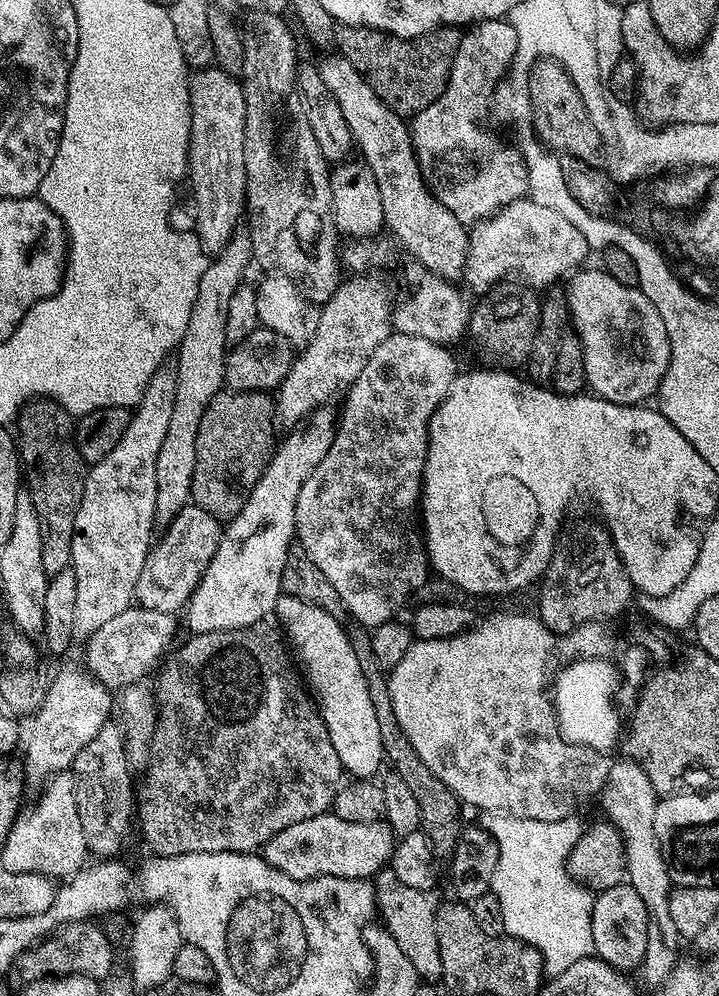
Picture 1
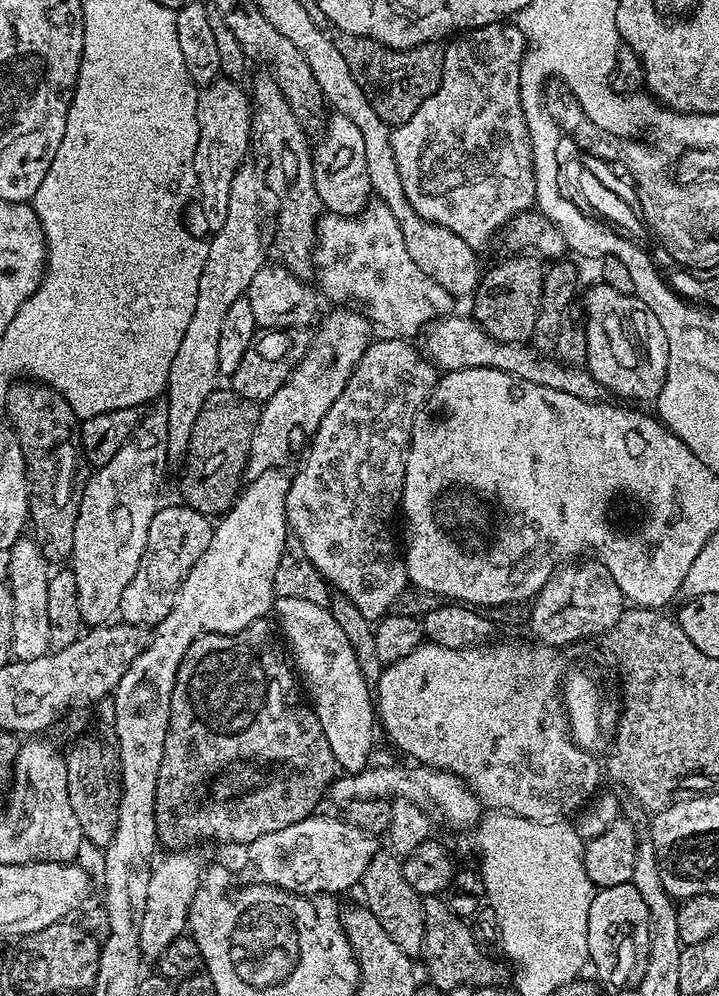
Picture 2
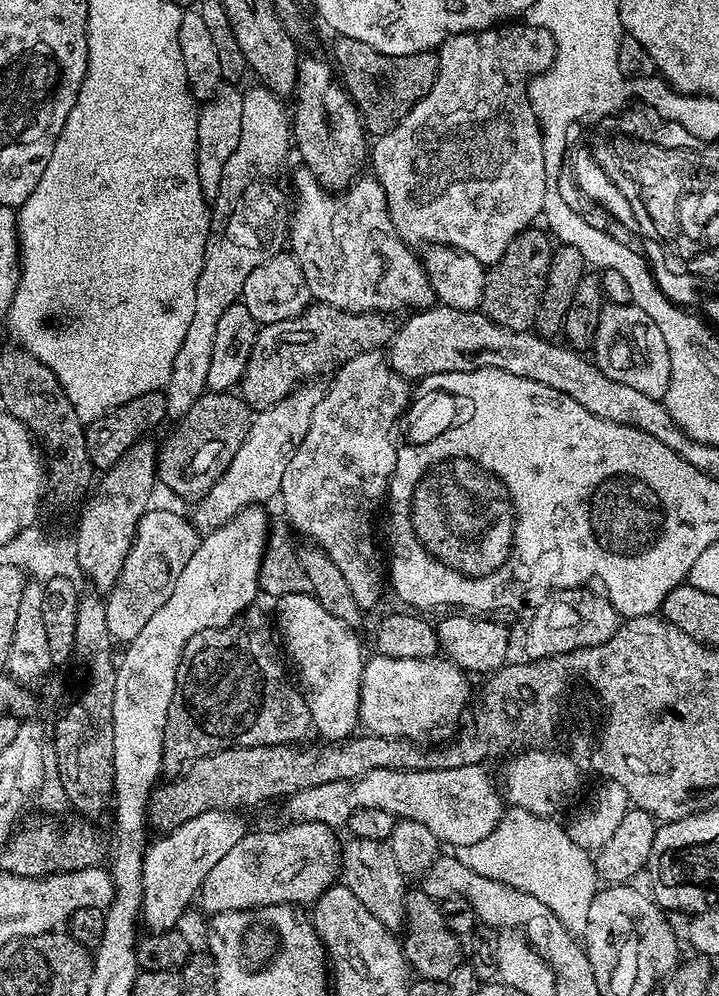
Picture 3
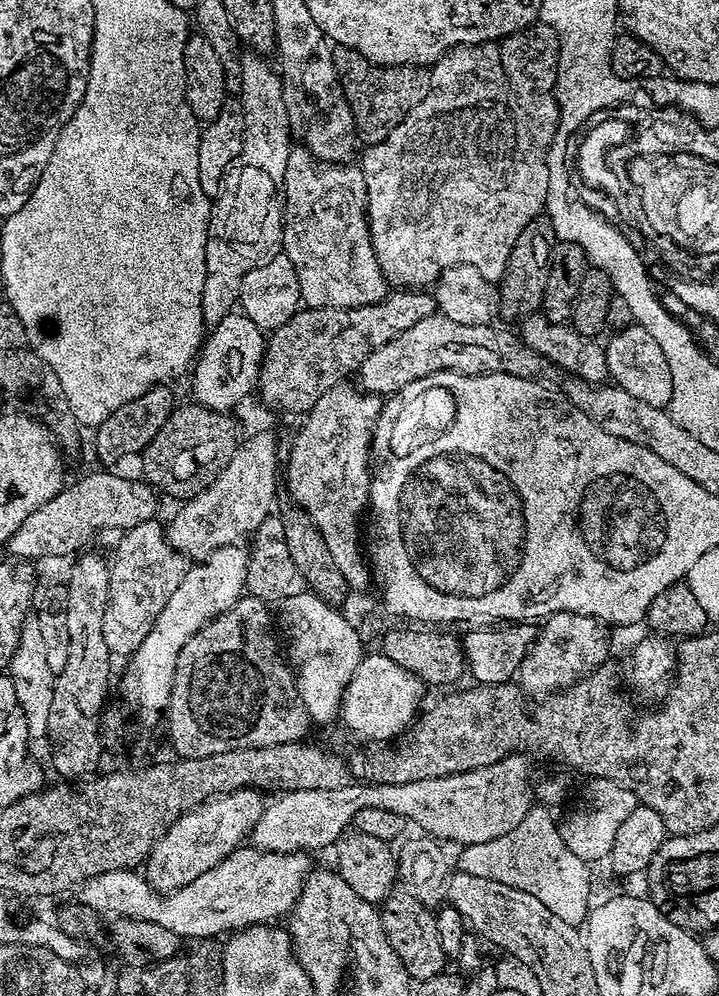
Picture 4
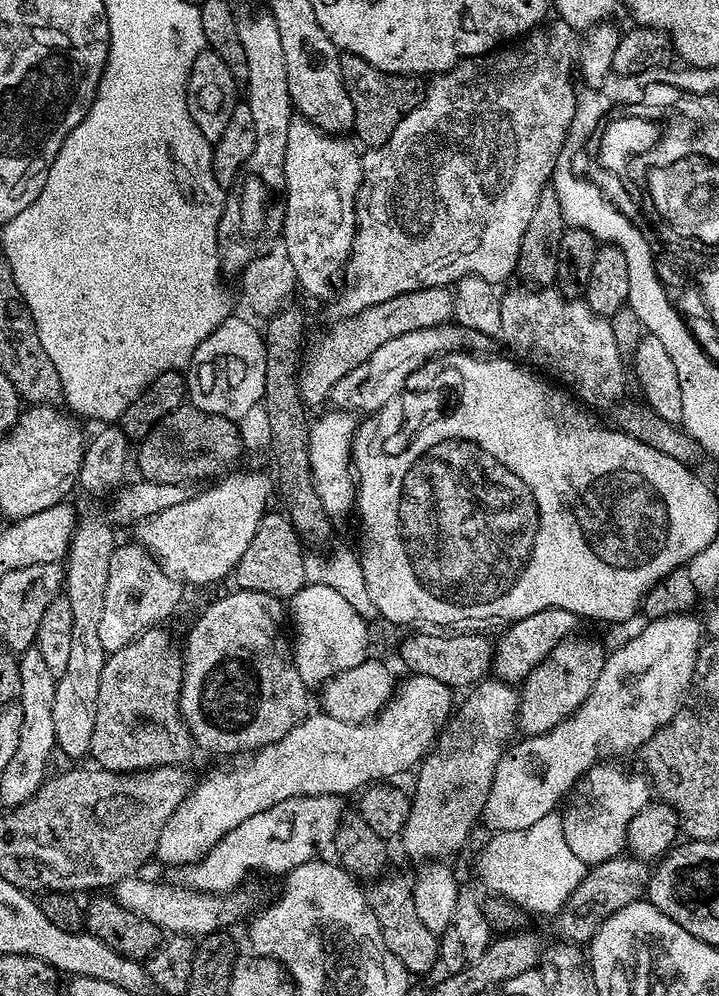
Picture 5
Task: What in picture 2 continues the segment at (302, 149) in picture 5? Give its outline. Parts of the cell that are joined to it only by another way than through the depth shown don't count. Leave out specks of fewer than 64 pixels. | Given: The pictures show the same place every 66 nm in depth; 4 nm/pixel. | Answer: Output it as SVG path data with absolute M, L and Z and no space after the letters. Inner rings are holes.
M379 198L373 199L359 216L321 215L316 225L314 276L320 279L322 296L324 291L333 305L359 305L373 325L381 324L388 331L385 333L396 338L419 337L428 325L454 312L454 297L418 270L410 250L406 250L398 218Z

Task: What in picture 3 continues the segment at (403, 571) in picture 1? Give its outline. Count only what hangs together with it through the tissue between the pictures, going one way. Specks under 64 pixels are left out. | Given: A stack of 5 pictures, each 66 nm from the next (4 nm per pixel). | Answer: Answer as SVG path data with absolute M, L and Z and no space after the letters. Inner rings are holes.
M380 350L358 353L353 360L341 364L332 378L332 389L321 395L310 430L306 432L306 438L302 446L298 446L294 458L290 458L286 474L282 474L278 500L284 503L287 523L296 532L298 530L302 535L309 536L312 539L309 541L326 553L330 562L338 566L342 578L346 578L360 609L368 610L379 602L384 588L386 592L386 572L380 569L380 556L376 553L376 540L372 537L372 519L379 508L381 511L382 501L388 494L388 484L396 469L398 443L392 431L409 409L410 384L393 370L385 353Z

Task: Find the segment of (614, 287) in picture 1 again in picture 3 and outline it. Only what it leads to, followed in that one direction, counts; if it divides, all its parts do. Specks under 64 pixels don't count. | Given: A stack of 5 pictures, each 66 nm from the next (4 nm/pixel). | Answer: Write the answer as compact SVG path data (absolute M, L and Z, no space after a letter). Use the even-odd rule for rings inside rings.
M605 307L598 324L594 345L594 363L606 374L606 378L621 380L625 386L634 386L642 394L662 398L668 393L668 347L666 338L652 324L652 319L641 308Z

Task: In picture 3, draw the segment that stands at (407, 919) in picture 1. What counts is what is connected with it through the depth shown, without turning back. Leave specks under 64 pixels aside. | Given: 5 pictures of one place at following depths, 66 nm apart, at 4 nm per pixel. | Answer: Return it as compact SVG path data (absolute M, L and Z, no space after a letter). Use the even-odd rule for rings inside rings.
M349 839L347 848L342 852L343 883L352 891L354 898L382 922L392 933L396 934L403 929L406 923L406 906L404 901L408 899L409 889L404 888L406 875L398 866L394 858L394 852L388 842L382 840L358 840Z

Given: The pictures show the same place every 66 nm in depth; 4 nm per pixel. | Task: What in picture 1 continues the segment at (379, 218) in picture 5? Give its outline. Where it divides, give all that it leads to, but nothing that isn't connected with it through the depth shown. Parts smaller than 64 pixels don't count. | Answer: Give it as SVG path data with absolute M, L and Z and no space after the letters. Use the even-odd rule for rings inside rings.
M507 19L484 20L481 24L471 25L460 37L460 45L450 66L446 90L442 90L442 94L434 102L430 102L426 110L417 112L410 124L412 149L416 152L416 162L420 165L420 175L428 185L428 191L465 226L484 220L494 215L498 209L529 195L529 165L525 157L520 157L518 149L499 140L483 124L488 116L488 107L492 104L492 91L495 90L496 83L505 79L510 65L516 60L517 44L516 31Z

